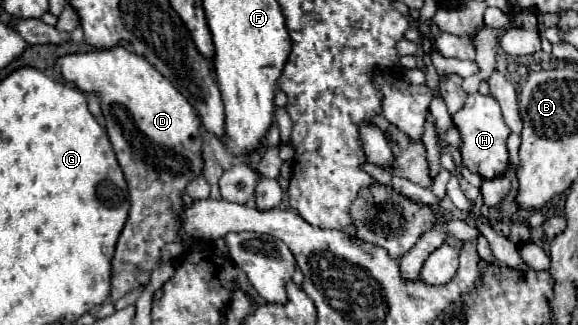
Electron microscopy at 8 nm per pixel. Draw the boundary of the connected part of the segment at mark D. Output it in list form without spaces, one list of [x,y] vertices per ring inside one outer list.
[[[117,45],[117,47],[113,47],[113,49],[105,49],[105,51],[89,51],[89,53],[65,55],[65,57],[61,57],[61,59],[57,59],[57,63],[59,63],[59,67],[61,67],[63,77],[65,77],[67,81],[75,83],[81,91],[85,91],[85,93],[99,91],[99,93],[101,93],[101,111],[103,111],[103,115],[105,115],[105,119],[107,119],[105,127],[107,127],[109,139],[111,139],[111,143],[113,143],[117,161],[119,161],[119,165],[121,165],[121,169],[123,169],[125,179],[127,179],[127,185],[129,185],[131,209],[129,209],[127,223],[125,223],[125,227],[123,227],[123,231],[121,231],[121,235],[119,235],[119,241],[117,241],[117,247],[115,247],[115,255],[113,255],[113,261],[111,261],[111,299],[117,301],[117,299],[121,299],[123,295],[131,293],[133,289],[147,285],[147,283],[149,283],[149,277],[151,277],[151,271],[159,265],[159,261],[161,261],[161,257],[163,257],[163,247],[165,247],[167,243],[173,243],[173,241],[179,239],[179,231],[181,231],[181,221],[179,221],[179,217],[183,215],[183,199],[181,199],[181,197],[183,197],[183,193],[185,193],[185,187],[187,187],[193,179],[197,179],[197,177],[201,175],[201,171],[203,171],[203,157],[201,157],[203,135],[201,135],[201,129],[199,129],[199,127],[201,127],[201,119],[199,119],[199,113],[195,111],[195,107],[171,85],[169,79],[165,79],[145,57],[131,53],[131,51],[127,51],[125,47],[121,47],[121,45]]]

